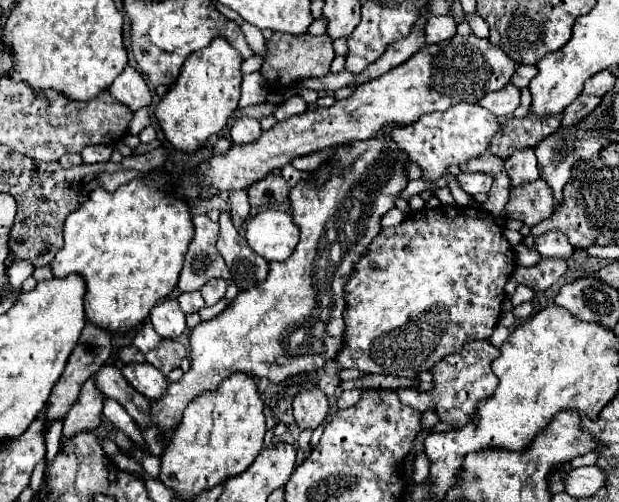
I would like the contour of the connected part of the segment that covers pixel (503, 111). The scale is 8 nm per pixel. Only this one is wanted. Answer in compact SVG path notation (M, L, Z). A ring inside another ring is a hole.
M514 84L504 86L498 92L490 92L480 100L482 108L488 108L496 116L510 116L520 106L520 90Z

